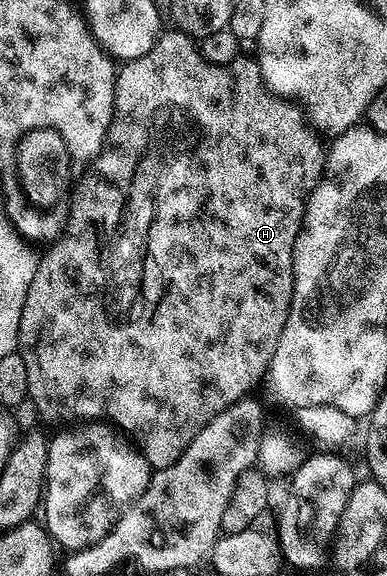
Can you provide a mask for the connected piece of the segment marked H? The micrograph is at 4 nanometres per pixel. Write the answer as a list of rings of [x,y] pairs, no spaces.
[[[178,29],[164,30],[159,39],[145,53],[145,57],[128,59],[118,68],[115,76],[115,108],[111,117],[111,124],[107,129],[105,142],[98,155],[92,158],[89,166],[79,176],[73,190],[70,192],[71,208],[67,211],[67,224],[63,227],[63,236],[52,245],[47,251],[47,256],[43,255],[37,265],[37,273],[33,273],[33,281],[29,285],[29,293],[25,293],[25,305],[21,309],[21,325],[19,326],[19,346],[17,354],[25,361],[25,373],[29,376],[29,389],[27,398],[37,405],[37,413],[40,420],[45,424],[59,423],[62,419],[71,419],[67,421],[110,421],[118,430],[126,433],[133,440],[136,447],[142,451],[147,459],[147,464],[153,469],[168,467],[185,453],[185,449],[229,405],[237,401],[248,398],[251,391],[259,382],[268,378],[273,361],[273,353],[277,349],[277,341],[281,341],[281,329],[285,327],[285,321],[289,317],[289,305],[293,297],[293,249],[299,236],[299,231],[303,227],[303,214],[307,212],[307,196],[311,190],[319,184],[323,178],[323,169],[325,166],[325,147],[321,142],[320,136],[308,125],[305,116],[298,106],[292,102],[280,99],[277,95],[272,95],[271,90],[265,85],[261,77],[258,58],[240,57],[229,61],[225,65],[210,63],[204,57],[202,50],[197,46],[196,40]]]

